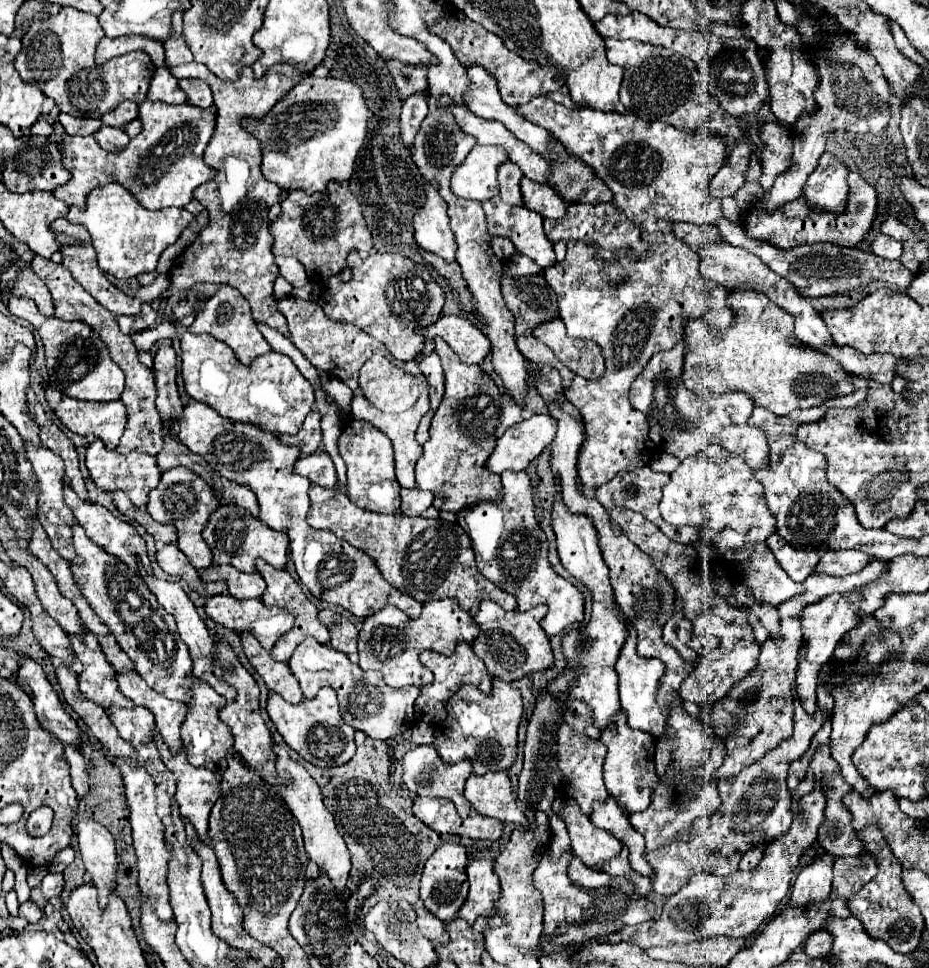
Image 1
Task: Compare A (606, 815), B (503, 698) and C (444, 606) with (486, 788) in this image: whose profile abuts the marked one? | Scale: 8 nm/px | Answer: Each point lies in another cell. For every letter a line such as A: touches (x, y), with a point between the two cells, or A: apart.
A: apart
B: touches (488, 771)
C: apart

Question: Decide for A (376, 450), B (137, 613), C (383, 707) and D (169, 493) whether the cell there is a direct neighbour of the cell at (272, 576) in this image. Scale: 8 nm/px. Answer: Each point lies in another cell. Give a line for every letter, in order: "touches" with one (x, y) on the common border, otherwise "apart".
A: apart
B: apart
C: touches (303, 640)
D: apart

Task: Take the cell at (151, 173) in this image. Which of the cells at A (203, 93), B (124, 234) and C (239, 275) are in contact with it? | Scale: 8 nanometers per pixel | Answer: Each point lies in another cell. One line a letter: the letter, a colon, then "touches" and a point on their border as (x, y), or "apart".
A: touches (199, 106)
B: touches (130, 192)
C: touches (203, 156)

